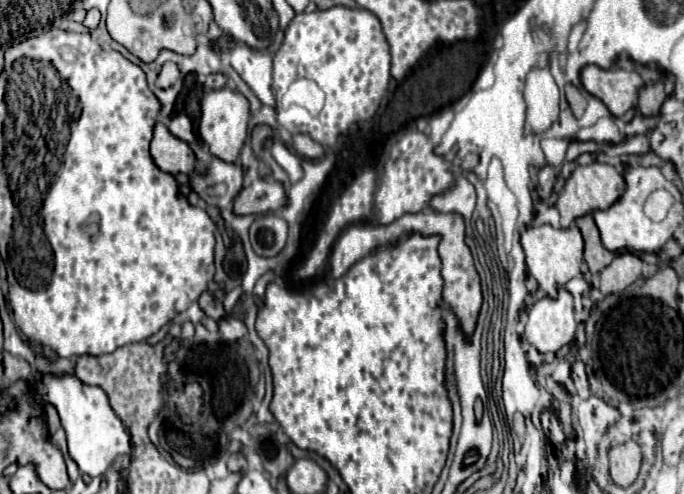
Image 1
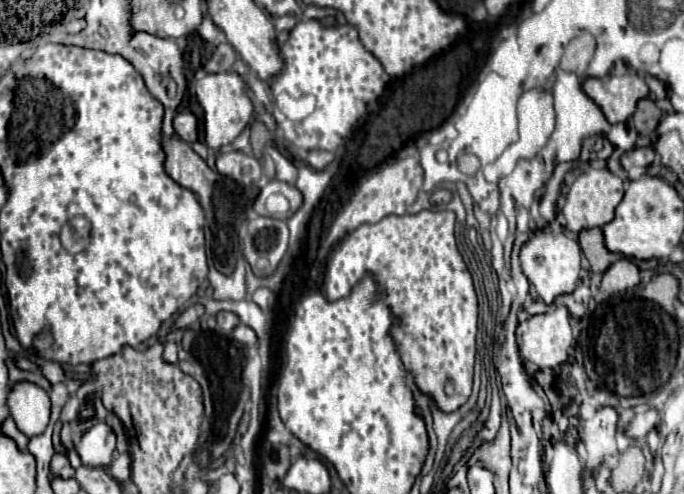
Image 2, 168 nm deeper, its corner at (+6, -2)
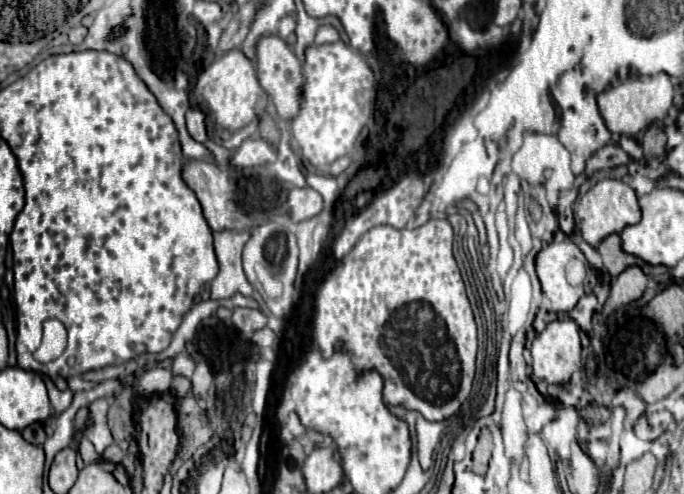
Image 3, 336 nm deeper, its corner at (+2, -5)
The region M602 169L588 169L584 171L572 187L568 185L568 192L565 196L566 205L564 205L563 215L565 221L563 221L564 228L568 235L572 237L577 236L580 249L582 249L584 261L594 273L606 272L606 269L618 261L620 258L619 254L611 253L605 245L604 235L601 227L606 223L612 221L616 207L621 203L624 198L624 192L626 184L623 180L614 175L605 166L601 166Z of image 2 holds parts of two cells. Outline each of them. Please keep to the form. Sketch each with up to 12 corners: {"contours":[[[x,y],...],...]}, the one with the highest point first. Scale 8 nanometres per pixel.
{"contours":[[[605,166],[567,187],[568,235],[612,221],[626,184]],[[601,228],[577,237],[592,272],[604,274],[620,255],[606,247]]]}

